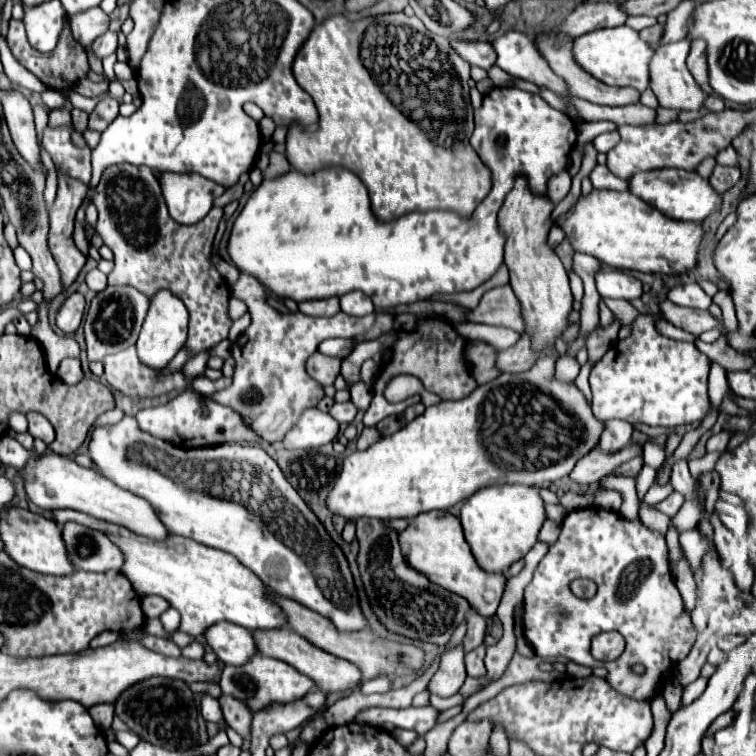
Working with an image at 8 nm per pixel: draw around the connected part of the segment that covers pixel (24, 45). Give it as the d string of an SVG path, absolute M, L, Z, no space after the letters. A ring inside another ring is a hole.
M66 16L64 20L64 30L60 34L60 42L56 46L56 50L48 52L48 54L42 54L38 52L32 46L30 46L27 40L27 34L24 24L20 20L10 20L10 30L8 30L8 46L14 54L14 58L24 66L28 68L36 78L40 78L46 86L54 88L54 90L66 90L70 88L72 84L76 84L80 78L86 78L86 72L90 70L88 66L88 56L86 56L86 50L84 46L80 46L80 42L76 42L70 34L70 20Z

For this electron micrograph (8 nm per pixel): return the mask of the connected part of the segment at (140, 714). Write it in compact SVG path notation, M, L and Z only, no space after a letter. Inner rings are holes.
M148 678L148 682L138 682L138 686L130 686L124 690L124 694L120 694L120 698L116 698L114 712L132 732L156 746L190 750L194 744L198 744L198 710L192 690L186 682L174 678Z

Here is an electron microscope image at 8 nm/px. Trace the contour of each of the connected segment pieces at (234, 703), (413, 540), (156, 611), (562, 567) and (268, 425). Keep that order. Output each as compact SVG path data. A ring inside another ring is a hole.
M220 694L218 698L224 720L230 728L234 728L238 734L242 734L244 740L250 738L250 720L252 720L252 712L248 710L248 706L244 706L244 702L240 702L238 698L232 698L228 694Z
M436 510L424 512L408 522L406 530L400 532L398 542L406 562L420 574L428 576L430 582L466 598L470 606L482 616L496 614L506 578L502 574L488 574L476 564L476 558L472 556L470 546L462 536L462 524L456 516L452 516L450 512L436 512Z
M144 596L144 598L140 598L140 602L144 606L146 618L158 618L162 612L166 612L170 608L170 604L160 596Z
M596 506L570 512L562 522L560 538L550 546L548 554L540 560L532 582L524 590L524 636L540 658L568 658L582 666L602 666L608 670L606 682L620 694L632 700L652 700L664 682L664 674L670 672L680 660L688 656L696 640L696 628L686 612L680 592L670 580L668 546L660 532L650 530L640 520L620 518L618 512L600 510ZM576 578L590 578L596 582L598 592L592 600L580 600L570 592L570 582ZM616 630L626 640L624 654L614 662L598 662L590 654L590 640L600 634ZM632 664L644 664L646 672L636 676L630 672Z
M240 274L240 278L230 286L230 294L246 302L252 324L238 336L230 350L236 362L234 384L210 398L238 410L266 442L280 442L298 422L300 414L306 408L314 408L324 398L324 388L306 374L306 360L326 338L354 338L356 334L364 334L374 324L374 314L362 318L344 312L338 312L332 318L310 318L302 312L280 314L266 304L264 286L248 274Z

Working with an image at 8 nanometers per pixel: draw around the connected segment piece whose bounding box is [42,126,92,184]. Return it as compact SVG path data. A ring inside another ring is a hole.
M48 128L44 130L44 138L42 138L44 148L48 150L48 154L52 156L54 164L74 176L80 178L82 182L90 182L90 148L76 148L70 142L70 130L68 128Z

